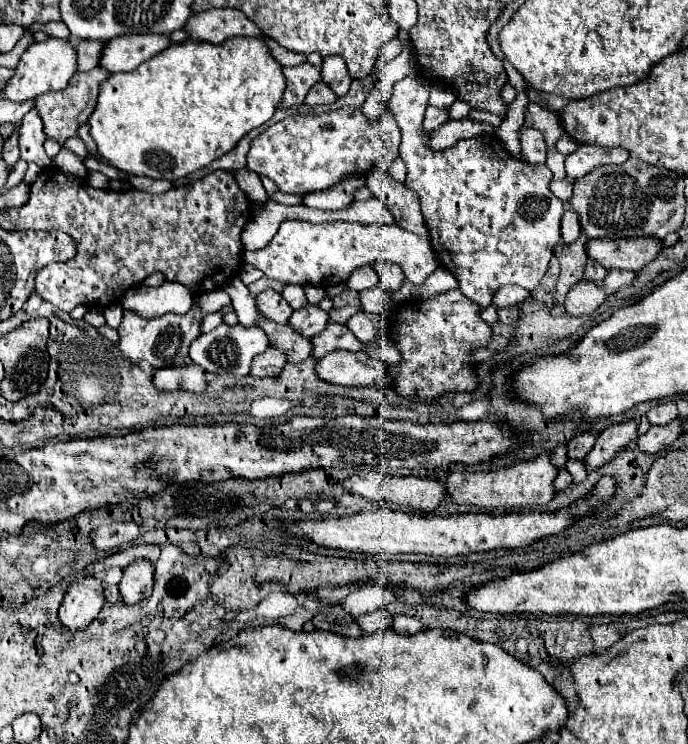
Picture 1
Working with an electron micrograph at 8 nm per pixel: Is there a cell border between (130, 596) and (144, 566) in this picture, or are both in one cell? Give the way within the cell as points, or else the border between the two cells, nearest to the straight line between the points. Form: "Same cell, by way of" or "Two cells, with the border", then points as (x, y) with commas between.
Same cell, by way of (137, 586)

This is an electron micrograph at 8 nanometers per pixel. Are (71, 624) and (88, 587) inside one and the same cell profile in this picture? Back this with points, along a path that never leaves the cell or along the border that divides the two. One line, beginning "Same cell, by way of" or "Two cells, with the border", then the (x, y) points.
Same cell, by way of (70, 620)

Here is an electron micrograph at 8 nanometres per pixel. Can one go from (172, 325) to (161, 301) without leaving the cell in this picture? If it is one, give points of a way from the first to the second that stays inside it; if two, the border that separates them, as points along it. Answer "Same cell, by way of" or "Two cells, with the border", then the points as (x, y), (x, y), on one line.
Two cells, with the border (123, 309), (135, 312), (138, 316), (143, 316), (144, 318), (157, 318), (169, 313), (184, 315), (192, 309), (195, 295)

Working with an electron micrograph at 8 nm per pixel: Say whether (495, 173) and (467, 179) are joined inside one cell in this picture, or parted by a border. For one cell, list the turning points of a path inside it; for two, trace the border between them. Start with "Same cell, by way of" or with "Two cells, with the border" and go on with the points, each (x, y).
Same cell, by way of (482, 175)

